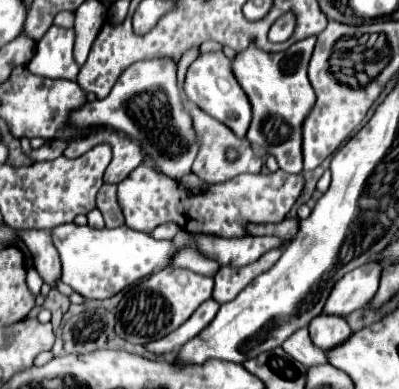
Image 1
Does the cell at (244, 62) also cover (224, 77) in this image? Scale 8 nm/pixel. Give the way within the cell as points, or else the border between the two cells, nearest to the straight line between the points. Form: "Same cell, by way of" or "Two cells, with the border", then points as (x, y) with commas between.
Two cells, with the border (232, 61), (234, 76), (238, 79), (240, 86), (246, 92), (246, 96), (250, 99), (250, 104), (252, 105), (252, 123), (246, 137)

